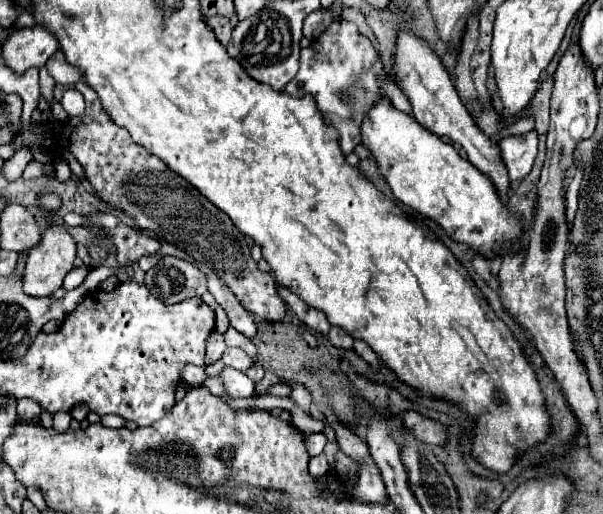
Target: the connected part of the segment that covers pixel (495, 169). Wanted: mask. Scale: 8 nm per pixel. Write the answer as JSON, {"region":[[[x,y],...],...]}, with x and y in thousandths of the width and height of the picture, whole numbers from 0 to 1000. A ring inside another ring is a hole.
{"region":[[[670,60],[660,72],[657,146],[650,154],[667,173],[667,181],[680,193],[687,232],[703,251],[723,259],[726,267],[743,263],[753,274],[760,274],[773,290],[776,313],[783,321],[789,321],[799,337],[806,337],[819,352],[819,360],[826,368],[826,379],[833,383],[836,395],[842,395],[842,360],[846,360],[846,348],[842,348],[842,337],[839,337],[839,329],[836,329],[836,321],[829,313],[826,282],[789,247],[783,224],[776,220],[773,204],[760,189],[750,158],[746,158],[746,146],[736,134],[736,126],[730,123],[730,115],[716,103],[716,95],[700,76],[687,72],[680,60]]]}

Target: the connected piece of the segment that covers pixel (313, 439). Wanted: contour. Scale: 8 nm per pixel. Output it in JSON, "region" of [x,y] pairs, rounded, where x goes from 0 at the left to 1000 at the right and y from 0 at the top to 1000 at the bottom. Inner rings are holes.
{"region":[[[514,846],[514,850],[507,854],[511,881],[514,881],[517,889],[521,889],[521,885],[527,885],[527,881],[534,881],[537,862],[541,862],[541,850],[537,850],[537,846]]]}

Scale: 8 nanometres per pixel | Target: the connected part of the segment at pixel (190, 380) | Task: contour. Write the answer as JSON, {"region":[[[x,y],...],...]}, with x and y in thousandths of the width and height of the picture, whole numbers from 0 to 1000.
{"region":[[[308,710],[308,718],[305,718],[305,741],[308,741],[312,749],[318,749],[318,753],[332,753],[332,749],[338,749],[342,733],[345,733],[345,730],[342,730],[338,714]]]}

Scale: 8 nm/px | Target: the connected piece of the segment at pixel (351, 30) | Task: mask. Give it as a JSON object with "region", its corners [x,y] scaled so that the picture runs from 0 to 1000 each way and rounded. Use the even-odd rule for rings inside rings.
{"region":[[[554,37],[531,72],[517,76],[514,88],[498,99],[498,138],[484,158],[478,158],[471,181],[484,189],[517,181],[537,232],[561,251],[564,290],[577,302],[590,282],[597,282],[597,243],[607,216],[624,193],[640,193],[640,181],[627,165],[630,150],[643,154],[643,142],[637,138],[620,84],[594,60],[590,45]]]}

